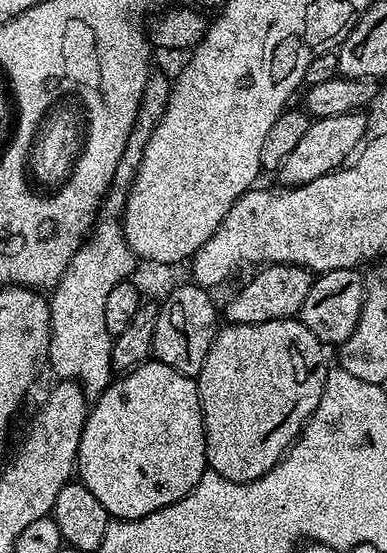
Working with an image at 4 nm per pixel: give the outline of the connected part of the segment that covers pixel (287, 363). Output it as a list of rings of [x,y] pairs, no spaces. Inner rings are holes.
[[[295,317],[274,319],[264,323],[244,323],[240,321],[220,326],[216,330],[215,340],[211,343],[209,353],[205,357],[205,361],[201,365],[197,376],[199,400],[203,410],[203,431],[205,433],[205,441],[207,442],[207,465],[210,470],[215,471],[221,477],[225,477],[234,483],[248,483],[254,479],[259,479],[265,473],[269,473],[269,469],[275,467],[276,463],[295,444],[296,439],[299,438],[299,435],[303,431],[303,427],[307,424],[308,417],[317,409],[317,405],[321,401],[323,376],[325,374],[323,351],[325,351],[324,344],[320,343],[317,337],[313,337],[313,333],[309,333],[307,326],[299,322],[298,318]]]

